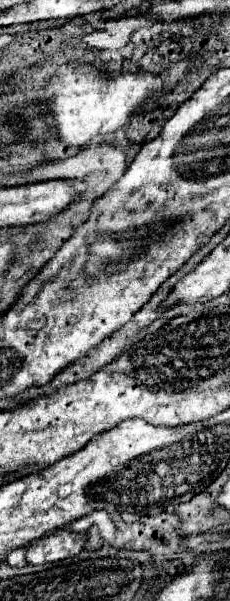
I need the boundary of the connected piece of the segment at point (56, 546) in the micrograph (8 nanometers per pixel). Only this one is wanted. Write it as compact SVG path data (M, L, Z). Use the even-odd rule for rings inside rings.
M58 530L50 536L32 542L26 550L28 564L48 564L66 558L74 558L84 550L88 532L72 534L68 530Z

